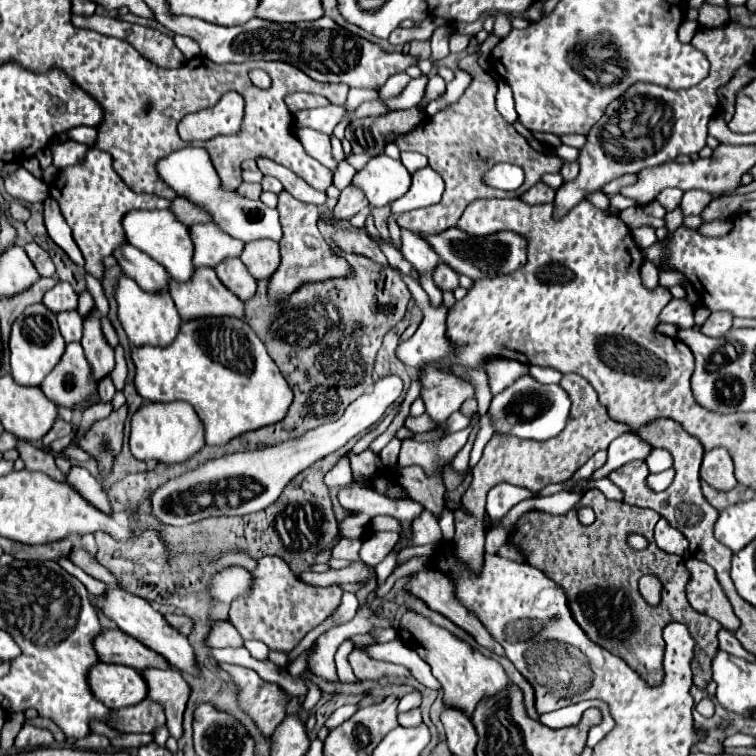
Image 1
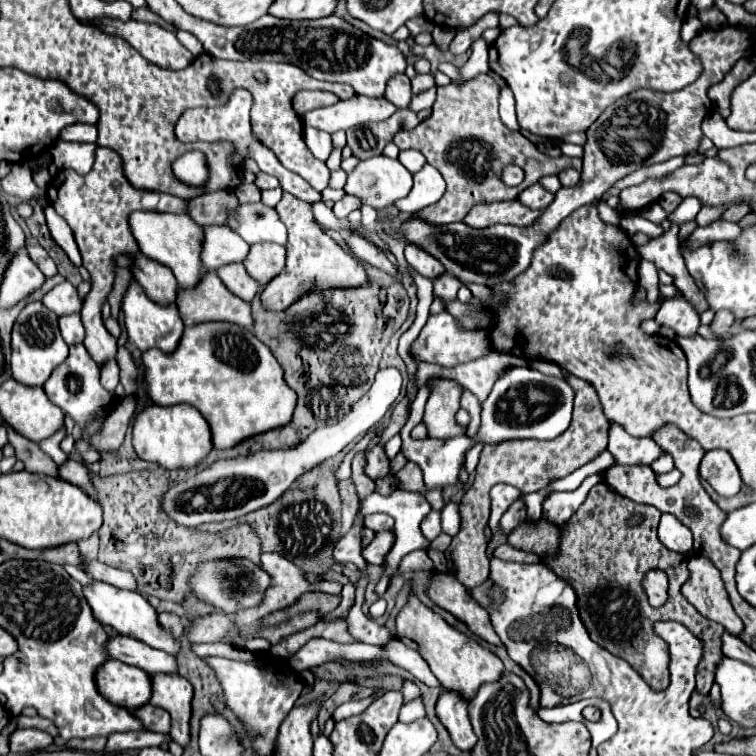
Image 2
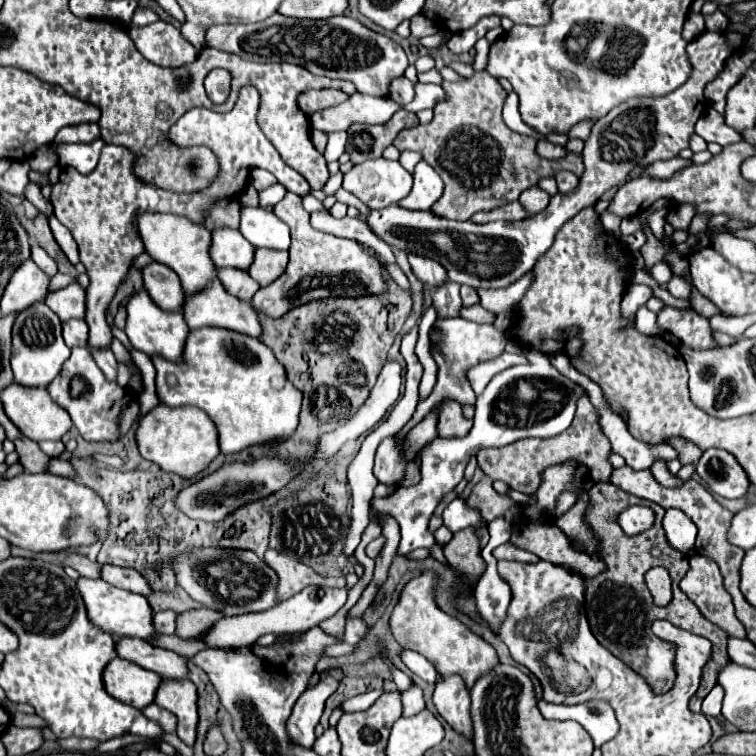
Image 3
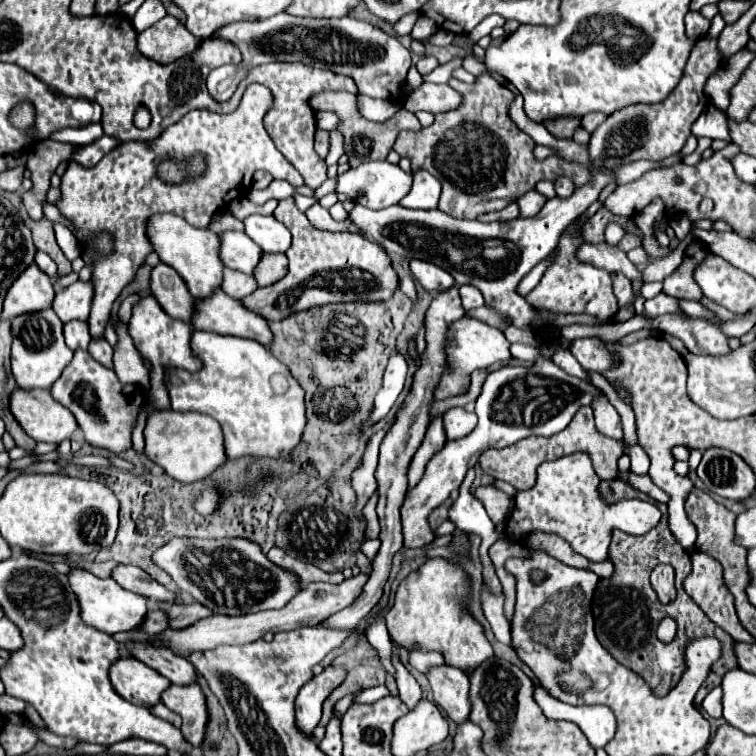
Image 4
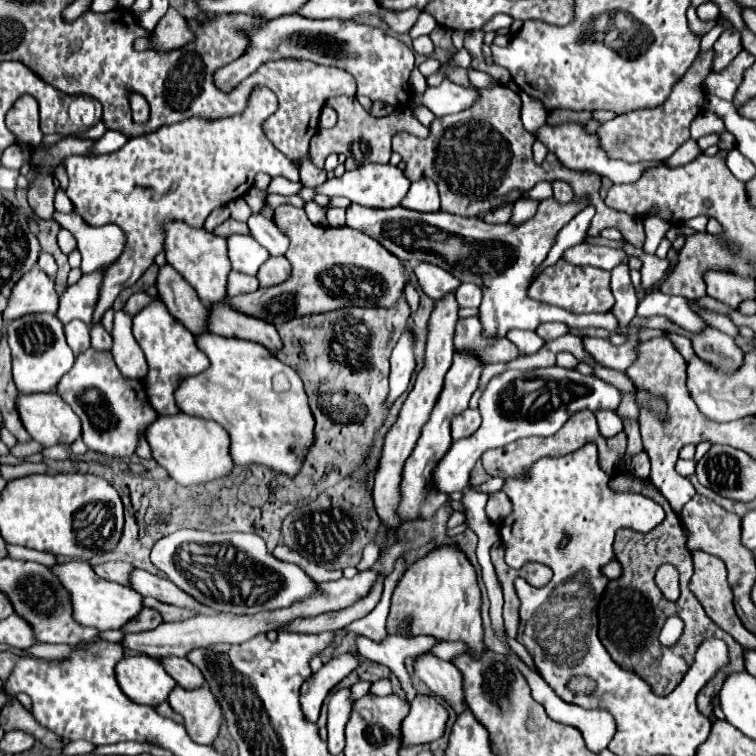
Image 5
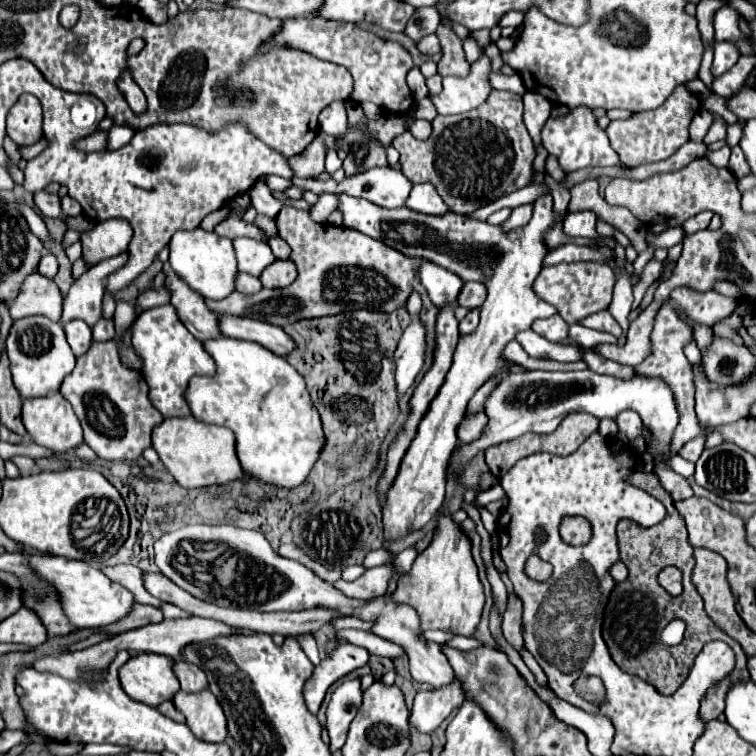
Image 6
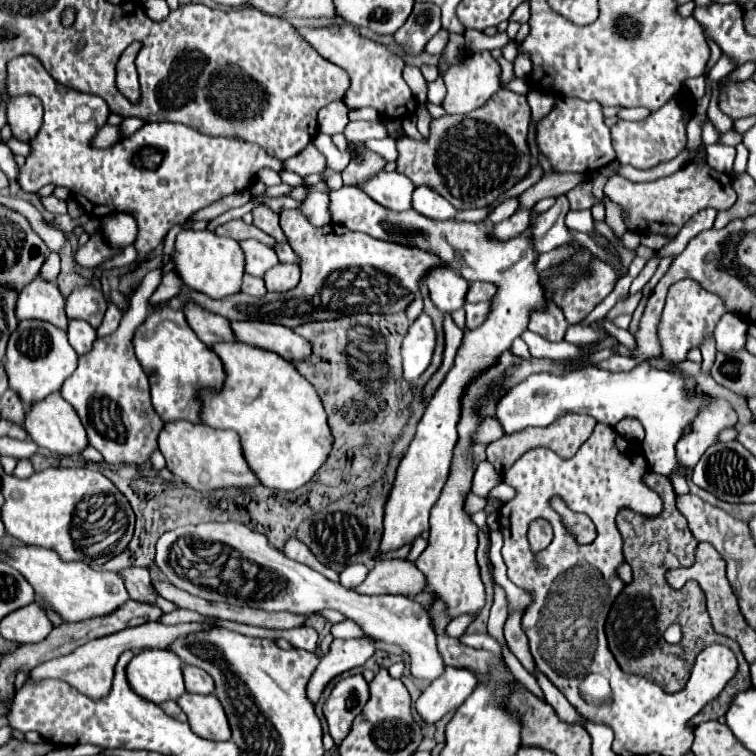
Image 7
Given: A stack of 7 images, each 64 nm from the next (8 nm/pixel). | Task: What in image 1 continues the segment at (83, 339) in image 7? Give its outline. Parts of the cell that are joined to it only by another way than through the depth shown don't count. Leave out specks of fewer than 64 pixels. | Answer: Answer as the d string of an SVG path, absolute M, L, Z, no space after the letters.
M76 310L60 312L58 314L58 324L60 324L60 332L62 332L66 342L80 342L82 318L80 318L80 314Z

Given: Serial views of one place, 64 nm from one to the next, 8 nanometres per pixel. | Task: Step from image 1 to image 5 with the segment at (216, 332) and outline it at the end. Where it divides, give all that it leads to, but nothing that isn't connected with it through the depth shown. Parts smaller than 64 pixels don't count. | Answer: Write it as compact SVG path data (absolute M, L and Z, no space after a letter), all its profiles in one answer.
M204 332L196 336L196 346L208 356L210 368L202 374L184 378L176 388L176 406L184 414L200 416L218 422L230 436L230 454L234 464L238 466L250 466L252 462L264 464L276 472L282 472L286 476L296 476L300 470L300 464L304 462L304 452L312 444L314 436L314 416L308 408L308 398L302 386L300 376L296 372L282 364L272 352L268 352L260 344L252 344L248 340L236 340L236 338L220 338L216 334Z

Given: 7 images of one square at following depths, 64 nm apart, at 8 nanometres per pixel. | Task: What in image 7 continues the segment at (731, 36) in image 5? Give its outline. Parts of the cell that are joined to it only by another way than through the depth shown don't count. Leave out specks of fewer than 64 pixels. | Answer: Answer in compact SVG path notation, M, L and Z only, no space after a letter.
M722 54L722 56L720 56L720 60L710 68L708 78L710 78L712 82L718 82L718 80L720 80L720 78L724 78L728 72L732 72L732 68L734 68L732 58L730 58L730 56L726 56L726 54Z

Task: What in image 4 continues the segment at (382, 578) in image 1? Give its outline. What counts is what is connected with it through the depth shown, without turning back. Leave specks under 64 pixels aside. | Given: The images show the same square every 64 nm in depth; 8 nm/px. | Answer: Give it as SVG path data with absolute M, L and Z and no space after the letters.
M512 344L510 354L522 360L534 362L532 366L508 366L502 370L492 372L482 392L476 400L476 428L460 438L460 440L446 440L444 446L428 460L426 472L414 488L406 490L400 516L402 516L402 534L404 534L404 548L422 548L434 540L434 532L428 524L428 516L434 508L438 508L452 490L460 488L466 470L478 462L480 452L490 448L506 448L522 438L534 436L554 436L562 432L576 410L592 402L592 396L598 392L594 386L568 376L562 368L558 368L550 358L544 358L536 346L528 344Z

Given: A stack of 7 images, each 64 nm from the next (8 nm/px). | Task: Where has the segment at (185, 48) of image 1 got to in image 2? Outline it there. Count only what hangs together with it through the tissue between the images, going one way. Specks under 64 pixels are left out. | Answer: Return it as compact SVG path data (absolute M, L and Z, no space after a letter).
M178 32L176 34L176 38L180 40L180 44L184 44L184 48L188 48L194 56L198 56L198 54L202 54L202 48L200 48L200 42L192 36L192 34L188 34L188 32Z

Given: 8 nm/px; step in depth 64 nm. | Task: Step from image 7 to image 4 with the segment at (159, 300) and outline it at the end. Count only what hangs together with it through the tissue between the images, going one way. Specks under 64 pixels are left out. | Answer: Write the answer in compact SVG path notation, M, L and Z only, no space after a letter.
M128 296L128 298L124 298L122 300L122 304L120 304L120 310L118 310L118 320L122 322L122 324L126 324L128 320L130 320L130 314L132 314L132 304L134 304L134 300L136 298L140 298L140 296Z

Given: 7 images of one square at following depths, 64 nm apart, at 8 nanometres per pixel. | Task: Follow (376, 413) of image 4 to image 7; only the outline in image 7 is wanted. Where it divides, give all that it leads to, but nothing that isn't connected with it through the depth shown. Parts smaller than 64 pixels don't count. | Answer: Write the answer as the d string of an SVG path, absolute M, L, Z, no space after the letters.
M420 314L408 328L402 340L402 376L406 382L414 382L430 364L436 344L436 334L432 320L426 314Z

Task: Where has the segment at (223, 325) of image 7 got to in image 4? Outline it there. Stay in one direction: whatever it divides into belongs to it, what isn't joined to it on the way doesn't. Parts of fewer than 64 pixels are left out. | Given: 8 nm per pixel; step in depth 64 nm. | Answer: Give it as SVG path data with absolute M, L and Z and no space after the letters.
M166 264L154 266L150 272L150 290L166 314L190 322L196 300L174 268Z

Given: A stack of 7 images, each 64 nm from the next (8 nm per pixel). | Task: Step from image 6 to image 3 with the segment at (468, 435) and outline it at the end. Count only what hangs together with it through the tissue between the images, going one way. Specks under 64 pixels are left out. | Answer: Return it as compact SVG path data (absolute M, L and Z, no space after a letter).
M446 398L438 404L438 422L436 422L436 432L440 438L464 437L472 428L472 420L466 420L462 416L462 406Z

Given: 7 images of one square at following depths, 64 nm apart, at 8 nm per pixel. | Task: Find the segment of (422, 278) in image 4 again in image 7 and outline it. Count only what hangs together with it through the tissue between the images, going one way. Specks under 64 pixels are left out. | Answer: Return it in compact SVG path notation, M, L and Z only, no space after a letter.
M436 266L426 272L424 284L430 290L430 300L436 304L440 312L454 312L464 306L464 296L468 290L468 280L460 276L460 272L452 272L452 268Z

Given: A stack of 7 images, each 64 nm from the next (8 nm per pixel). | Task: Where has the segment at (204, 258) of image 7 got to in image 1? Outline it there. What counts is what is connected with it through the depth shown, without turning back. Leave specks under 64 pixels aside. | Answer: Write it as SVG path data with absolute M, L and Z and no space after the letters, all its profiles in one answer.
M130 210L122 218L122 226L124 226L126 240L138 250L144 250L160 266L164 266L166 272L174 280L186 282L192 276L194 264L192 264L192 240L188 236L188 226L180 224L172 216L172 212L168 210Z

